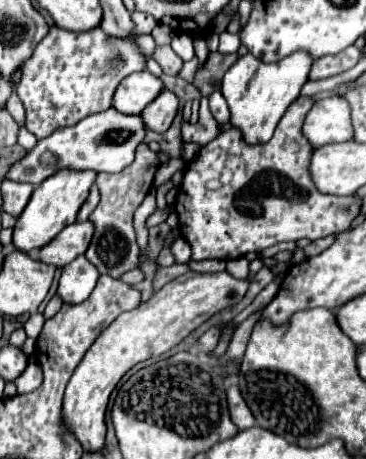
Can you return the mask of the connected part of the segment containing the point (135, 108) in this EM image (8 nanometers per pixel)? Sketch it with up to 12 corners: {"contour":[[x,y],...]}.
{"contour":[[149,70],[129,74],[113,94],[121,114],[141,110],[163,90]]}

